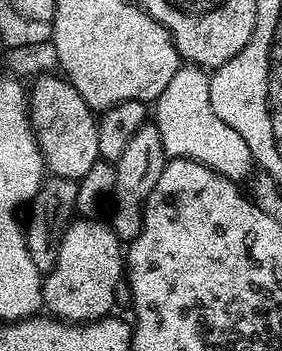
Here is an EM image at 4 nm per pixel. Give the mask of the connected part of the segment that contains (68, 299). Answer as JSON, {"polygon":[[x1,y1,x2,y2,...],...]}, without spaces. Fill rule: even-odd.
{"polygon":[[100,219,73,220,64,230,64,238,58,247,58,263,54,263,54,267,43,278,43,308,55,320,74,325,83,325,86,321,101,321,103,317,109,316,115,310,112,308,116,305,116,288,120,285,120,272,124,269,120,249,122,249,122,242,116,238,116,232,111,224]]}

